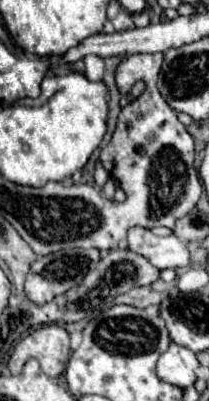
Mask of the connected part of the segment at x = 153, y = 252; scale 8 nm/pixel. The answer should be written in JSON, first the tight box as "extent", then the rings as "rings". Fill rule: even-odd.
{"extent":[127,228,189,270],"rings":[[[131,228],[127,242],[131,252],[145,256],[159,270],[189,266],[187,244],[177,236],[157,236],[145,228]]]}

